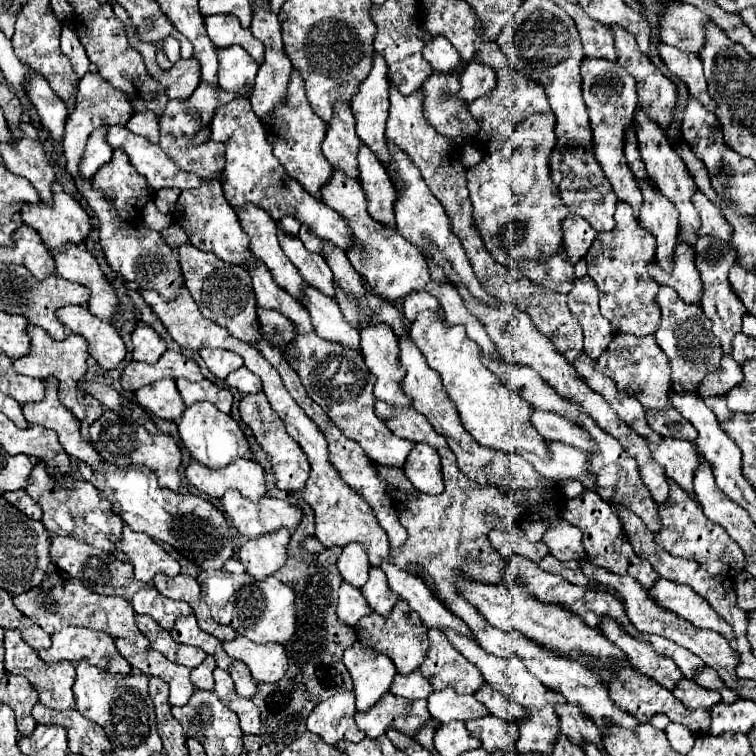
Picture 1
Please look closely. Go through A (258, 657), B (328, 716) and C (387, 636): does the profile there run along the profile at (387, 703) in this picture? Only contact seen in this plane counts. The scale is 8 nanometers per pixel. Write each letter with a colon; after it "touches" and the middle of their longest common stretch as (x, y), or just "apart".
A: apart
B: touches (357, 725)
C: apart

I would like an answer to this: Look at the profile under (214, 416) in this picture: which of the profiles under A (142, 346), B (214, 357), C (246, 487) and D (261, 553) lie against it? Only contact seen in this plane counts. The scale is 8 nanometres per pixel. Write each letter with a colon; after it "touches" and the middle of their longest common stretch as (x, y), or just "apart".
A: apart
B: apart
C: touches (217, 468)
D: apart

